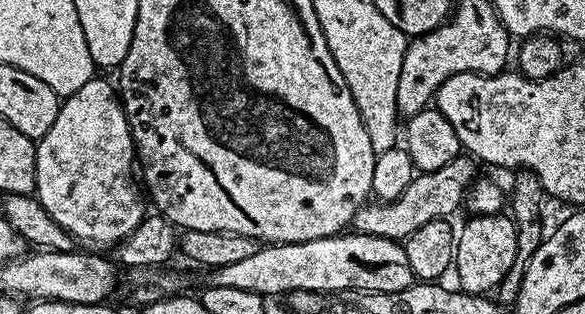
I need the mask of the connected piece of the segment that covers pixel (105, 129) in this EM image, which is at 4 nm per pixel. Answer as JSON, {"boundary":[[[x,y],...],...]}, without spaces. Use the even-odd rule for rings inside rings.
{"boundary":[[[94,81],[84,83],[84,87],[80,87],[80,91],[76,91],[72,96],[65,98],[65,100],[59,104],[56,123],[52,123],[52,127],[37,142],[38,156],[36,157],[36,163],[38,164],[38,187],[36,196],[39,203],[48,211],[48,215],[52,215],[52,219],[54,219],[60,227],[67,229],[75,242],[82,243],[82,241],[87,241],[87,243],[90,244],[87,246],[90,247],[102,247],[98,245],[110,245],[110,247],[114,247],[117,246],[118,242],[126,238],[142,221],[144,216],[144,210],[142,210],[143,194],[140,192],[140,185],[135,177],[136,154],[134,152],[134,140],[130,134],[128,119],[126,118],[126,112],[122,109],[119,94],[116,92],[113,84],[98,84],[99,83],[95,83]]]}

